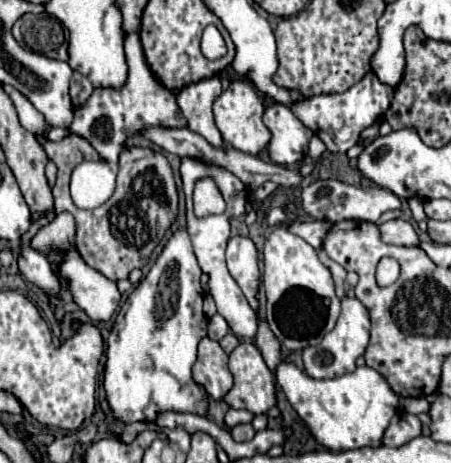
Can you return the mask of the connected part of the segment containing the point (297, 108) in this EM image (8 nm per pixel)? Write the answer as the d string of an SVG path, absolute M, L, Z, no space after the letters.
M370 71L366 73L358 83L354 83L348 91L344 93L332 93L332 95L320 95L320 97L310 97L296 101L292 105L292 111L296 117L314 131L314 135L326 139L326 149L332 153L346 153L352 145L360 141L360 133L366 127L372 127L384 113L390 109L394 97L394 89L390 85L384 85L378 81L378 77Z

